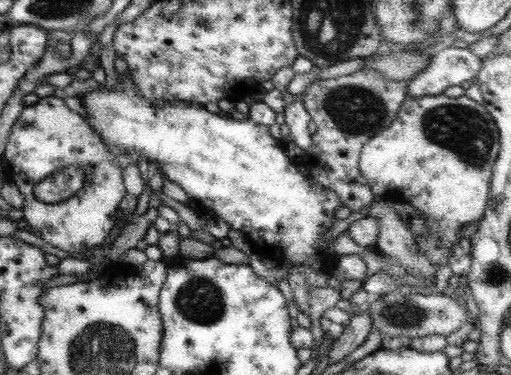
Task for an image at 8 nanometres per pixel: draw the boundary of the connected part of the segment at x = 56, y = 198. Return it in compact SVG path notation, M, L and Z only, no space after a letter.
M79 165L63 167L48 182L36 185L35 197L47 204L55 204L63 200L71 200L81 190L85 182L85 171Z

